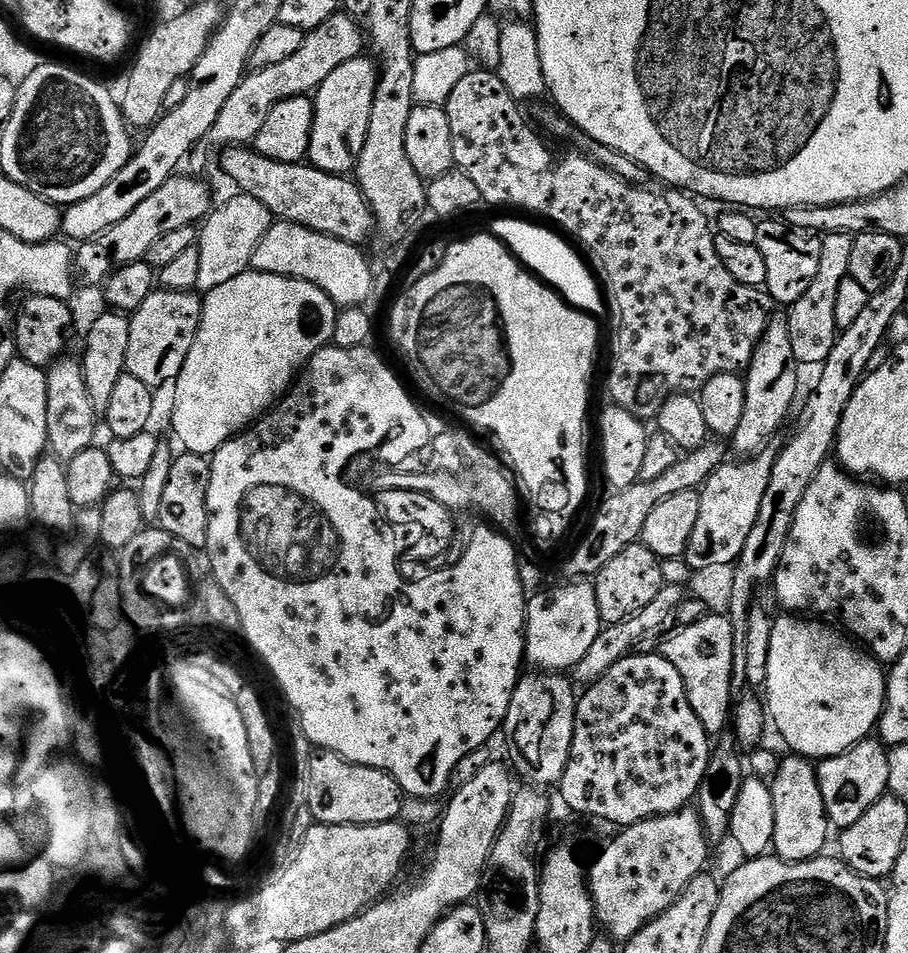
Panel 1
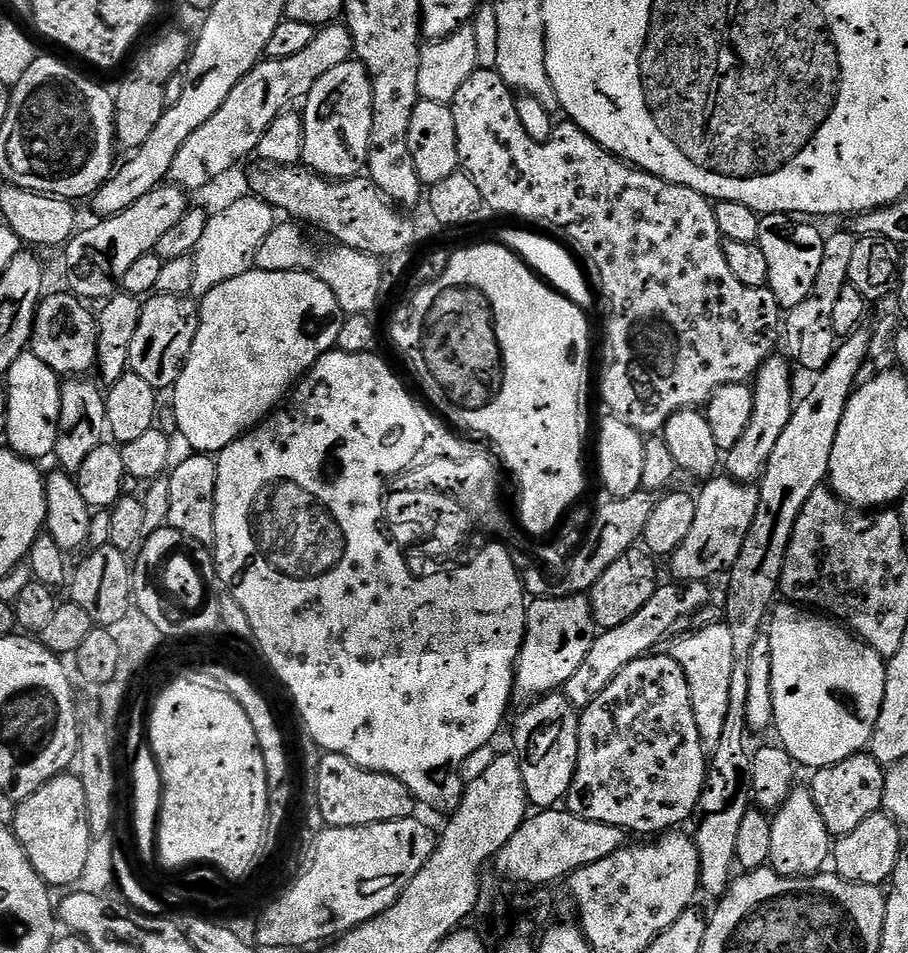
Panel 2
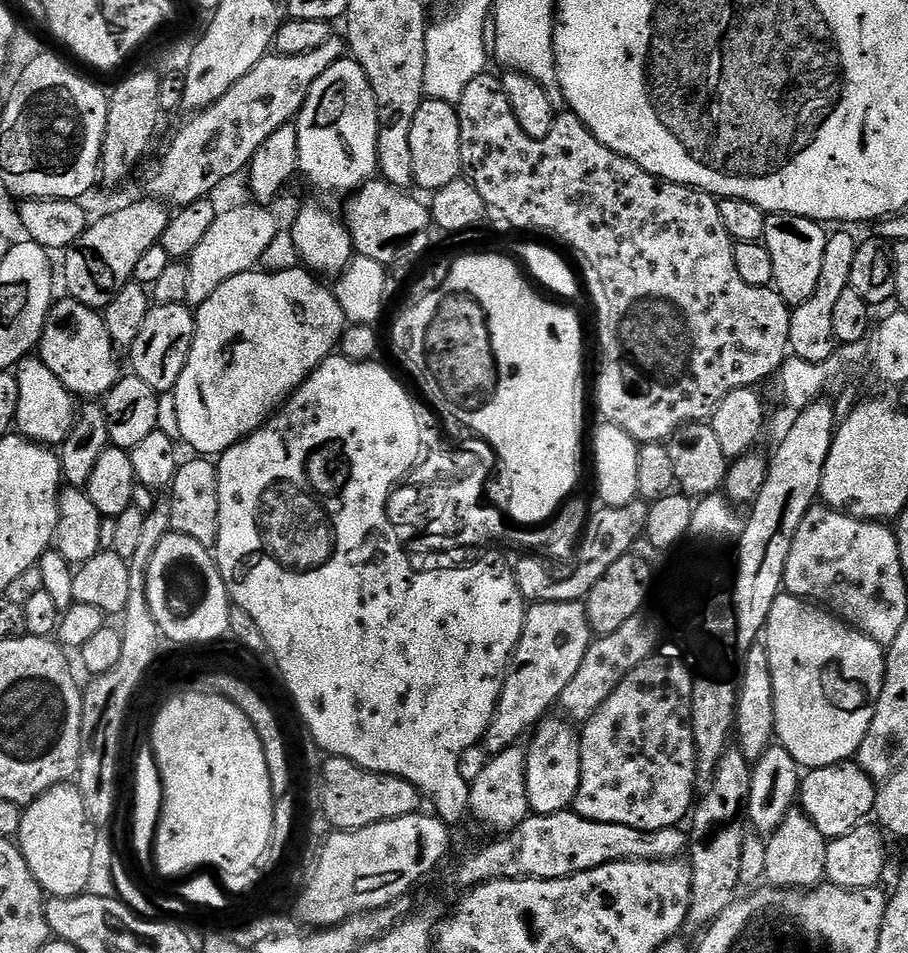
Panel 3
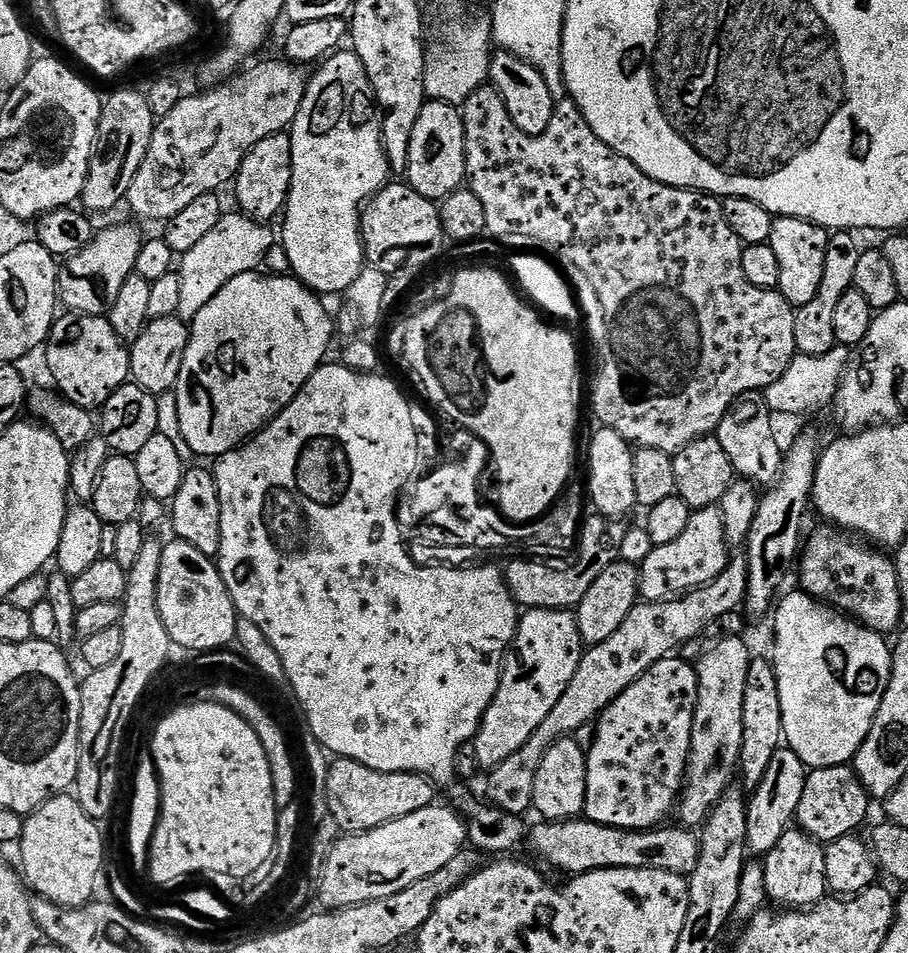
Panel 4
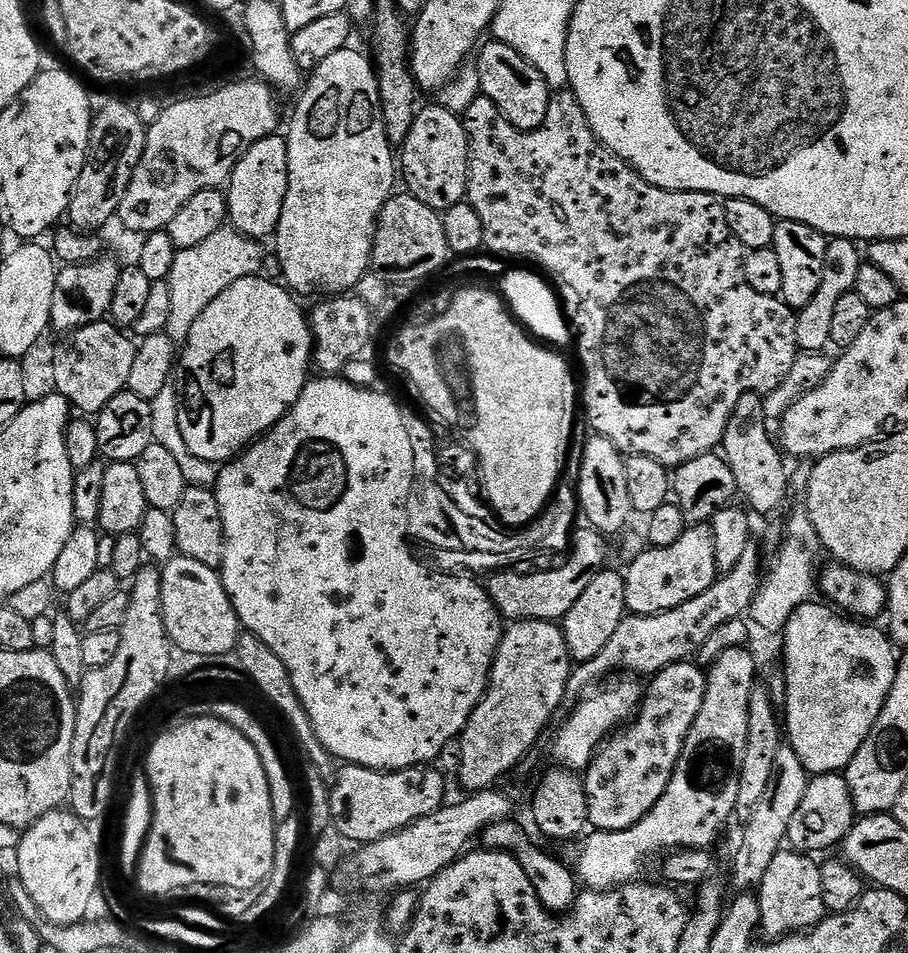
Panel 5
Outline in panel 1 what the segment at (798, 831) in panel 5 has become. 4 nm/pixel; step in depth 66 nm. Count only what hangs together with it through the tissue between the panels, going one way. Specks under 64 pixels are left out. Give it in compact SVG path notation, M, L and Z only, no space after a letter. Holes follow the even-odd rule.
M869 738L858 742L850 750L832 756L829 760L819 761L816 769L818 786L826 802L826 814L837 829L843 830L854 826L862 814L888 792L890 782L889 749L879 739Z

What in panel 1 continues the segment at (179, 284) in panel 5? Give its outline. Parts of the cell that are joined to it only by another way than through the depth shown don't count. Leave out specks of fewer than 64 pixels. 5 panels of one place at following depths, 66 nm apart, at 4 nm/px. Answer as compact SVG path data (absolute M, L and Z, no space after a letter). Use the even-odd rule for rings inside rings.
M241 194L226 205L213 207L198 232L200 258L196 288L207 294L230 282L230 278L238 278L238 274L249 271L255 251L273 223L272 211L251 194Z

